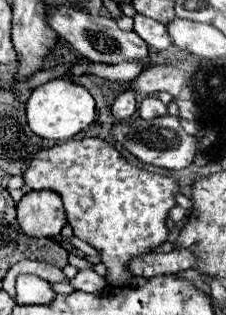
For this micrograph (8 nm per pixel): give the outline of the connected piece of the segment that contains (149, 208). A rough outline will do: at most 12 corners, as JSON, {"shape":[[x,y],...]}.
{"shape":[[99,138],[39,150],[23,178],[63,198],[111,286],[167,240],[175,180]]}

